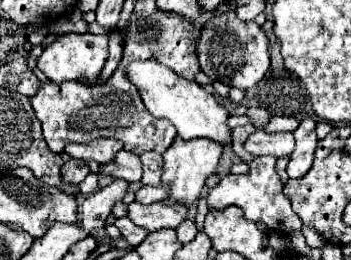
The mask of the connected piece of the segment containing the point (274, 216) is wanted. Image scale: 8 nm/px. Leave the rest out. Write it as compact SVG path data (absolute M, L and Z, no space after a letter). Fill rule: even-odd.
M259 156L251 162L249 174L241 174L241 176L227 174L215 188L209 190L209 196L207 196L209 210L223 210L231 204L243 208L245 218L251 218L253 222L259 222L259 220L265 222L271 232L289 234L303 228L301 218L291 210L291 202L283 194L283 184L275 172L275 158Z

